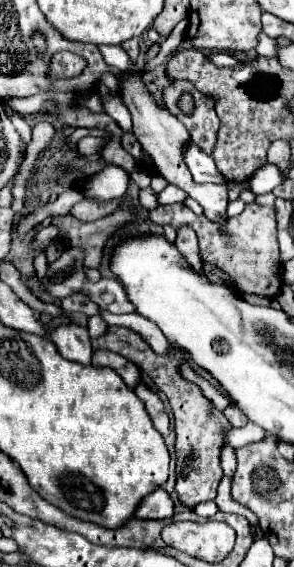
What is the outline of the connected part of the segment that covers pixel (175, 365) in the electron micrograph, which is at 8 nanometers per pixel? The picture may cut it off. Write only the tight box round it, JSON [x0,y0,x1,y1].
[91,326,231,508]

